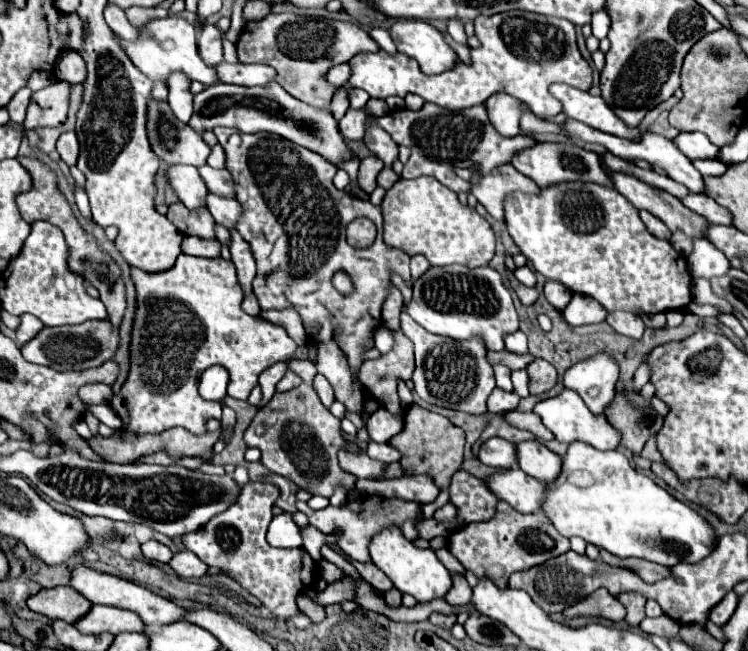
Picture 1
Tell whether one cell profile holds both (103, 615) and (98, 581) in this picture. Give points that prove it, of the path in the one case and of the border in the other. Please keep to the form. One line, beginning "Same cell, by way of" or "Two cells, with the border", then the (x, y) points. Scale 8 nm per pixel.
Two cells, with the border (94, 605), (116, 606), (117, 608), (124, 608), (125, 610), (135, 611), (143, 619), (143, 622), (146, 622), (146, 625), (148, 625)

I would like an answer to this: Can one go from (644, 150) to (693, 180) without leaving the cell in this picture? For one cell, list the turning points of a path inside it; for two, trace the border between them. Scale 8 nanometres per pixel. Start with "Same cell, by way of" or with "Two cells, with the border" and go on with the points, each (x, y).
Same cell, by way of (692, 181)

